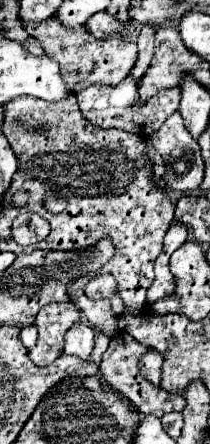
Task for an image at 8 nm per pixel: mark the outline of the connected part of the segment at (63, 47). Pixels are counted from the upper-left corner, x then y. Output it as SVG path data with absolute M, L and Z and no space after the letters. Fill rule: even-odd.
M50 16L48 20L34 24L22 20L24 30L40 40L42 48L50 58L54 58L60 64L60 74L62 80L66 82L68 90L80 92L82 88L88 88L90 84L118 84L128 76L128 72L136 64L136 44L126 42L118 34L108 34L106 38L96 38L92 36L84 26L78 28L66 28L56 16Z

